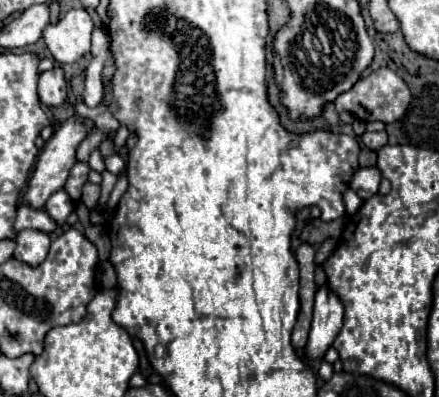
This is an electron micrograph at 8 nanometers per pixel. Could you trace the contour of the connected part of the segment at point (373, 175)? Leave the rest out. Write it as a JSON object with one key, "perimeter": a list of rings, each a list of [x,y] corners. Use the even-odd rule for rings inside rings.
{"perimeter":[[[367,167],[367,169],[359,169],[351,181],[351,189],[363,199],[367,201],[369,197],[373,197],[379,189],[379,181],[381,181],[381,171],[377,167]]]}

